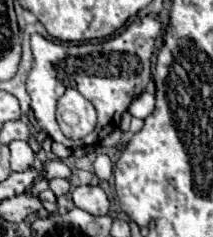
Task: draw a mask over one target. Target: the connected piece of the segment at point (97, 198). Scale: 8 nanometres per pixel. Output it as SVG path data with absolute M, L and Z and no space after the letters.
M79 186L73 190L73 202L77 208L93 214L105 216L109 212L109 200L99 186Z

